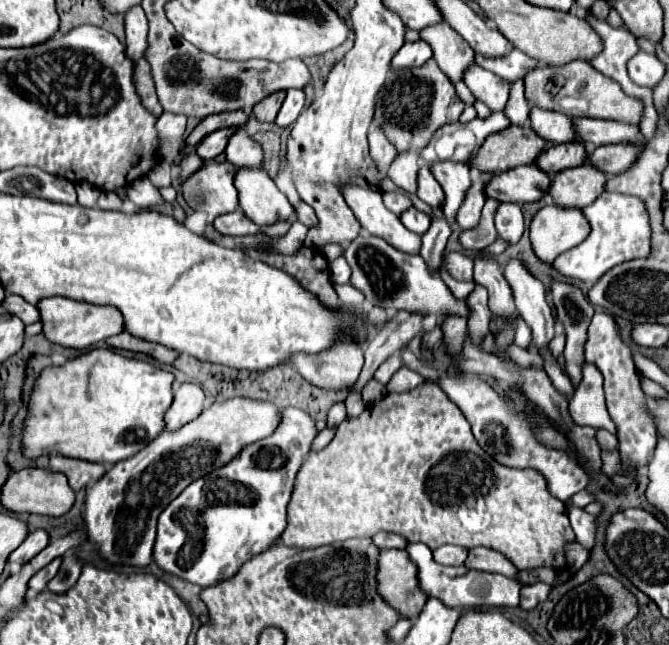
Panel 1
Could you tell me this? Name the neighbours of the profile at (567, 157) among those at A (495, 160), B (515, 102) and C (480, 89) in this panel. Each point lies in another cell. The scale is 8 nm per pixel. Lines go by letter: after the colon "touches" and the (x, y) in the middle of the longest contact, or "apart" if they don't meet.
A: touches (542, 152)
B: apart
C: apart

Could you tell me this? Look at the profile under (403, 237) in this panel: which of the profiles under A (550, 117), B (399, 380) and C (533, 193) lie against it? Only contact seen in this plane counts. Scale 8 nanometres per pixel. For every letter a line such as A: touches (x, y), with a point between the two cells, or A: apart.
A: apart
B: apart
C: apart

